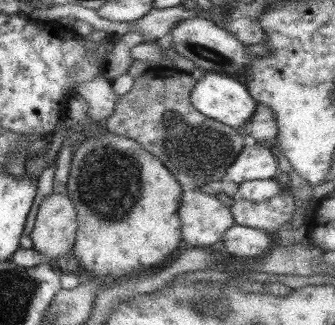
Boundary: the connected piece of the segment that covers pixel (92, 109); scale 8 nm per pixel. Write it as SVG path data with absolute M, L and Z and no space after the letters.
M101 74L92 81L81 81L76 87L76 93L89 105L88 115L97 123L104 122L112 115L116 100L119 98L114 93L111 82Z

